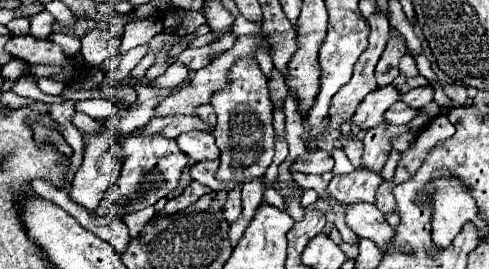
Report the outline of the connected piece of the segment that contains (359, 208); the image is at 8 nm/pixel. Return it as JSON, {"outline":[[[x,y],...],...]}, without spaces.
{"outline":[[[349,203],[345,205],[345,223],[359,235],[375,241],[375,245],[385,251],[389,241],[393,239],[395,231],[385,223],[385,215],[377,209],[375,203]]]}

